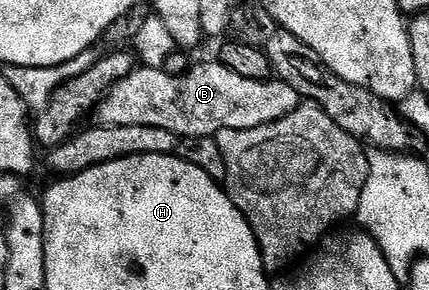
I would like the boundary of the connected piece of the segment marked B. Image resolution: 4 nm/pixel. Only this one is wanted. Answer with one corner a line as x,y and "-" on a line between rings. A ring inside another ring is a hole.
221,61
214,63
195,62
190,70
182,75
173,75
161,67
145,65
135,66
124,78
116,80
106,91
104,98
97,104
96,114
99,124
132,125
144,123
153,127
171,131
175,137
192,135
214,135
224,127
258,127
261,123
271,123
273,119
287,115
300,105
299,88
283,79
253,79
242,77
232,69
225,67

